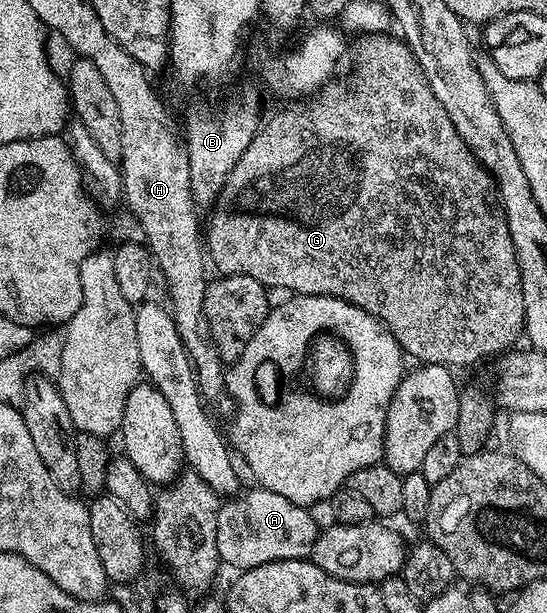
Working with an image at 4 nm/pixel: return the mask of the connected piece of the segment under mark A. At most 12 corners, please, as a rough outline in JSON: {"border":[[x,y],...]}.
{"border":[[269,488],[225,499],[218,554],[235,570],[311,557],[309,509]]}

